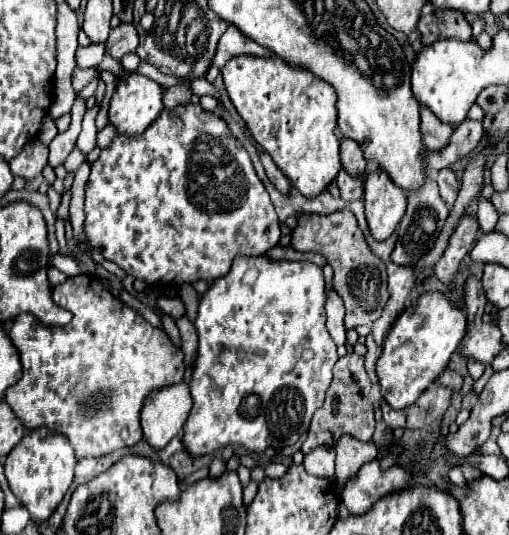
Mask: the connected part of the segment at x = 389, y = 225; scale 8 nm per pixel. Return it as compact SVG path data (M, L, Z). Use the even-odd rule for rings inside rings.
M375 170L365 176L365 216L371 236L387 240L407 208L407 192L395 186L385 170Z

